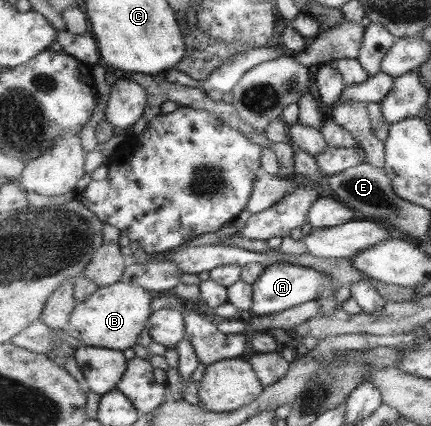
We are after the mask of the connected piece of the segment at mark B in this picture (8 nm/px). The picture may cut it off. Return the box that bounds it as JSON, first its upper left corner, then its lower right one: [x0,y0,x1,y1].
[69,281,152,350]

